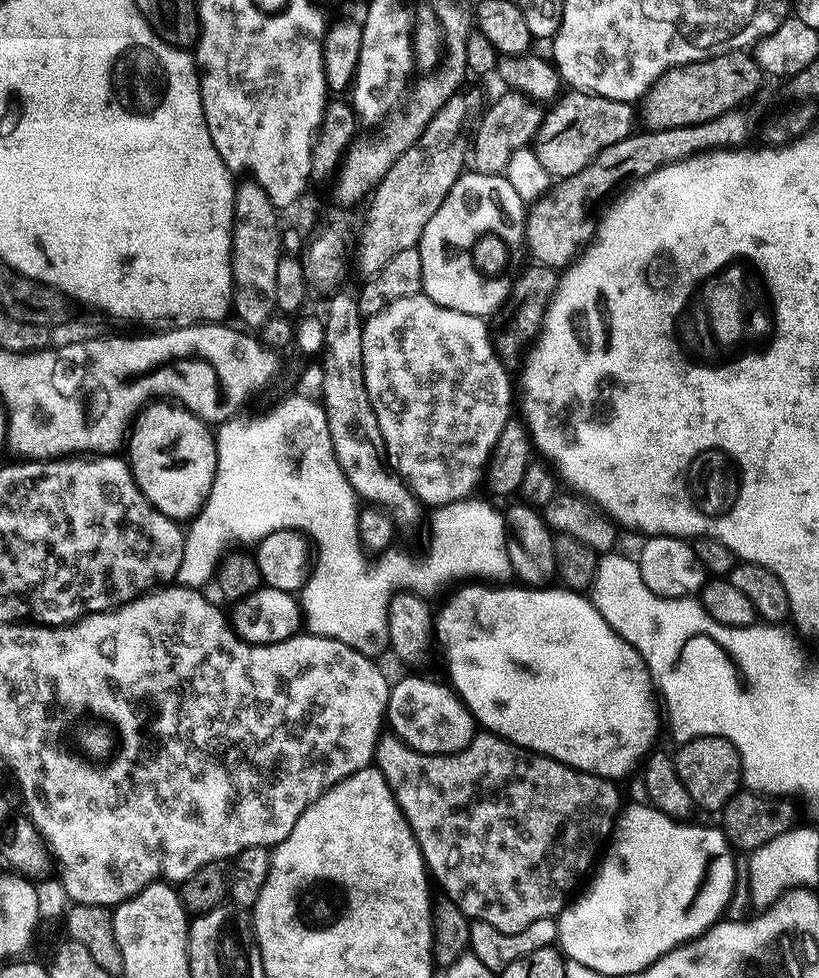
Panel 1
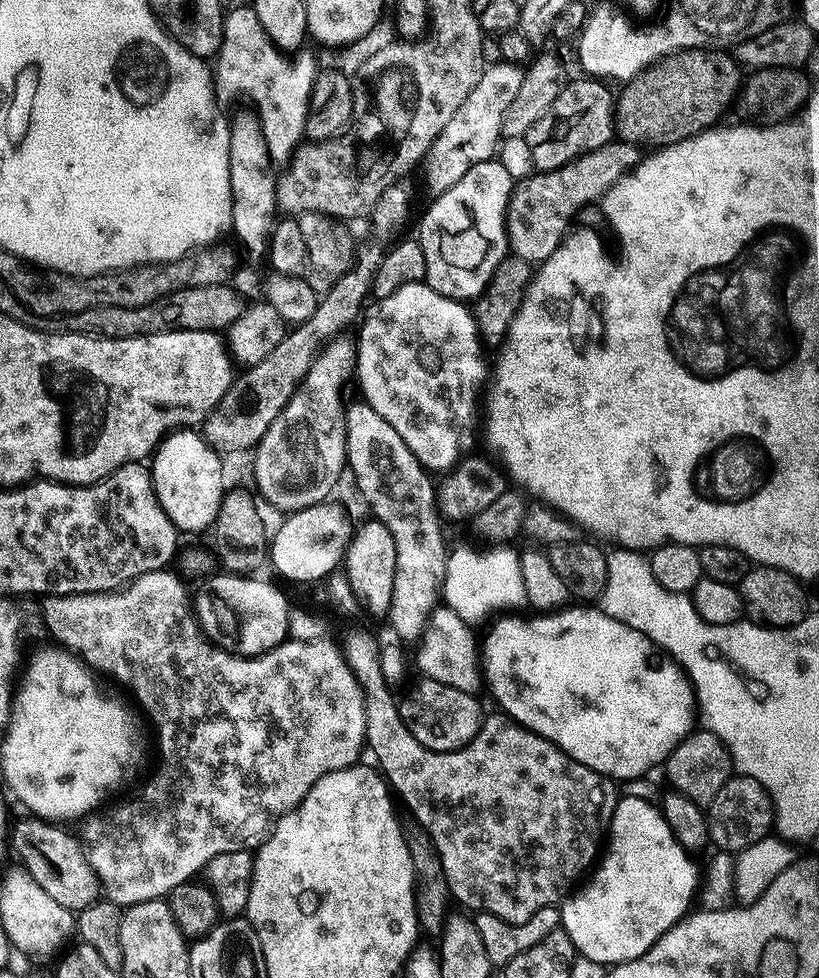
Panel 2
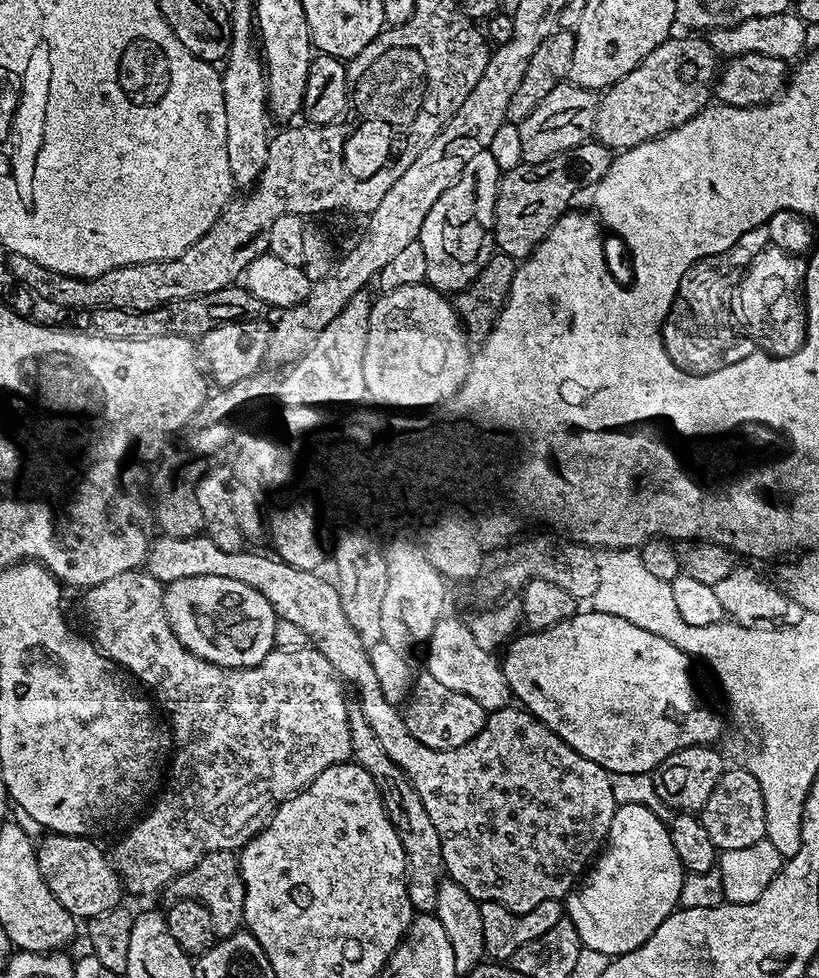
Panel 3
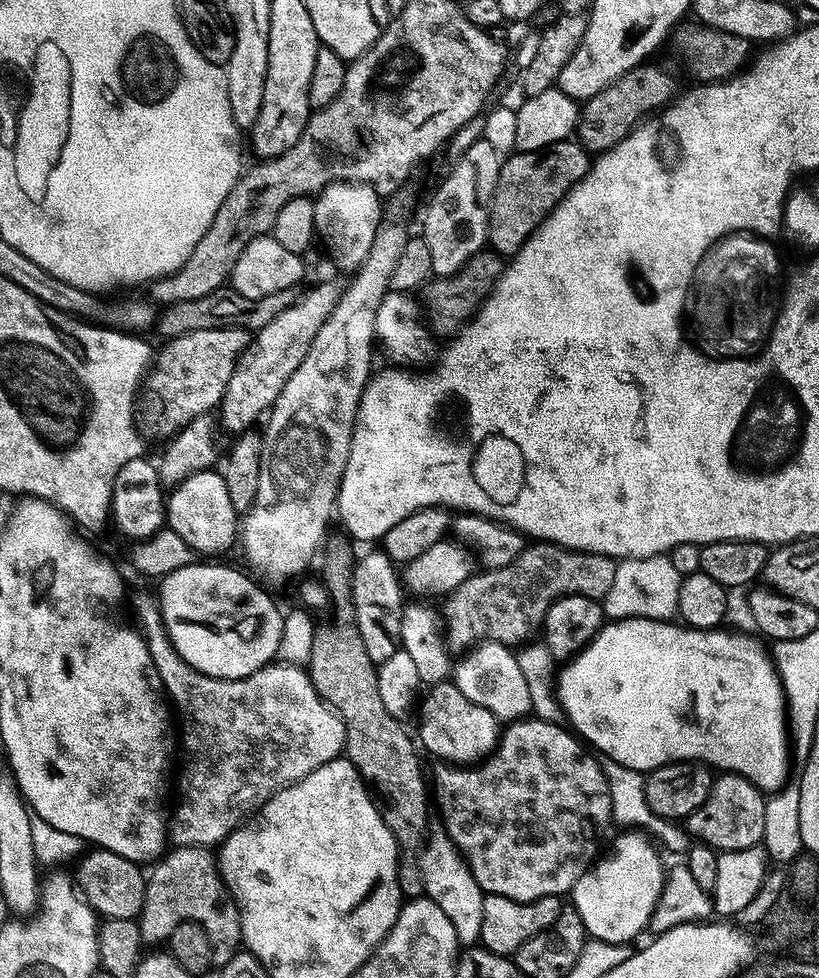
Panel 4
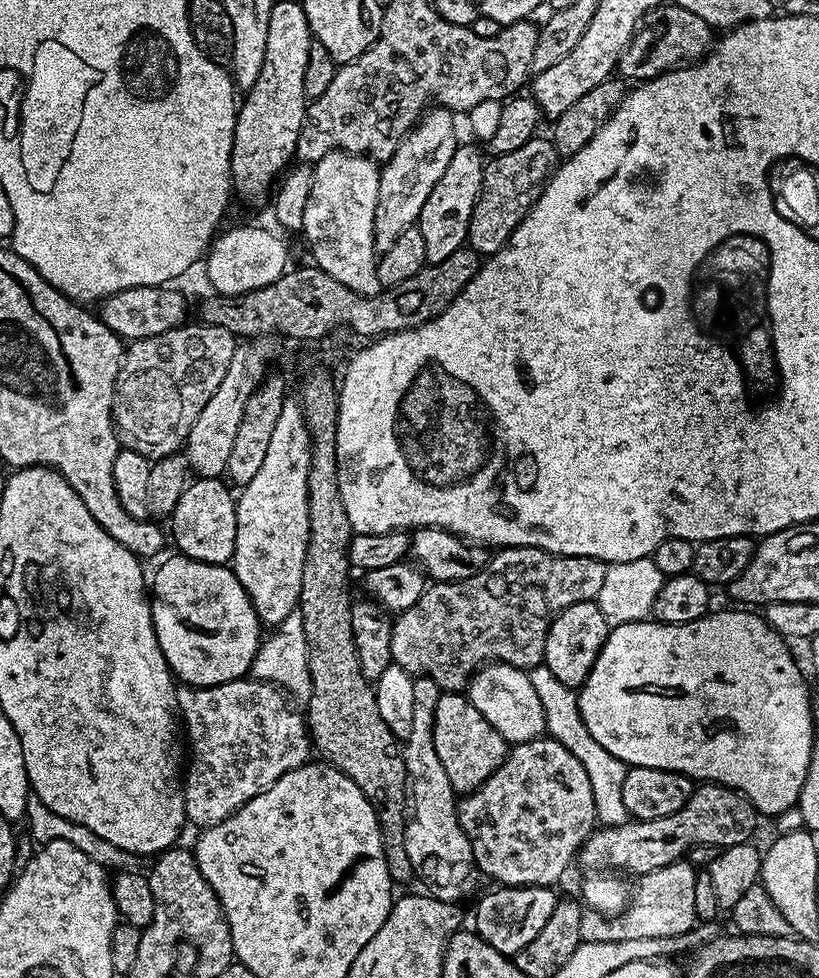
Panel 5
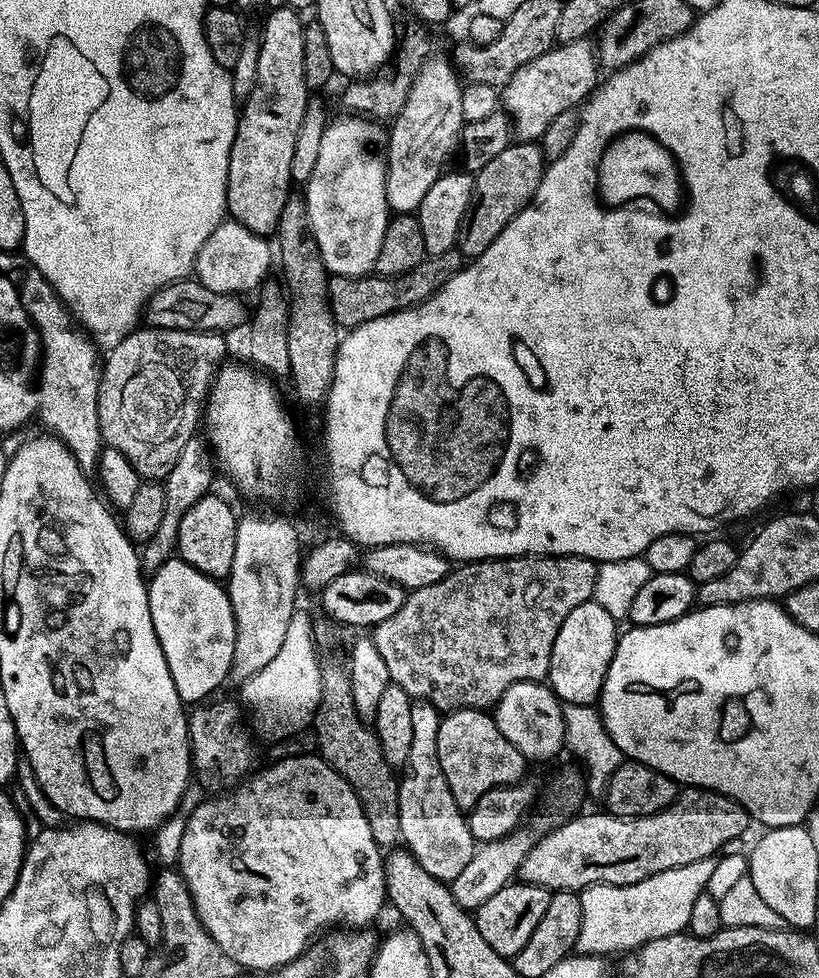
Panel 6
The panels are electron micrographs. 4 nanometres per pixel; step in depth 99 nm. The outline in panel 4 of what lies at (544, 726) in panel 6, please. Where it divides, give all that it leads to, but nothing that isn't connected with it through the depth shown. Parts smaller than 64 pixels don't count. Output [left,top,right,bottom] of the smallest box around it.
[454,642,533,722]

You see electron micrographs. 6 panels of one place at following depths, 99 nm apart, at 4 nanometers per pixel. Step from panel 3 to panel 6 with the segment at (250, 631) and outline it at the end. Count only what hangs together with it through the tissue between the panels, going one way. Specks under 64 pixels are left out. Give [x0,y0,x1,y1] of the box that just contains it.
[147,558,236,706]

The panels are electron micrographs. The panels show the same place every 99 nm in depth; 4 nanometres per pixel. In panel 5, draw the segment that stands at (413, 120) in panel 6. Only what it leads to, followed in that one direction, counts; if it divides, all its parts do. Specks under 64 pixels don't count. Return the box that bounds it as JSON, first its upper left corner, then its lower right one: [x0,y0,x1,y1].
[376,107,457,241]

